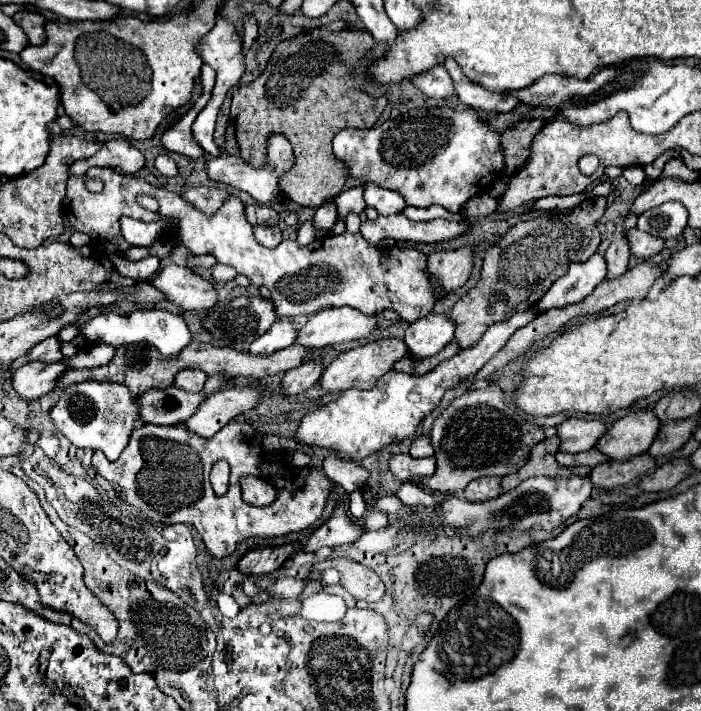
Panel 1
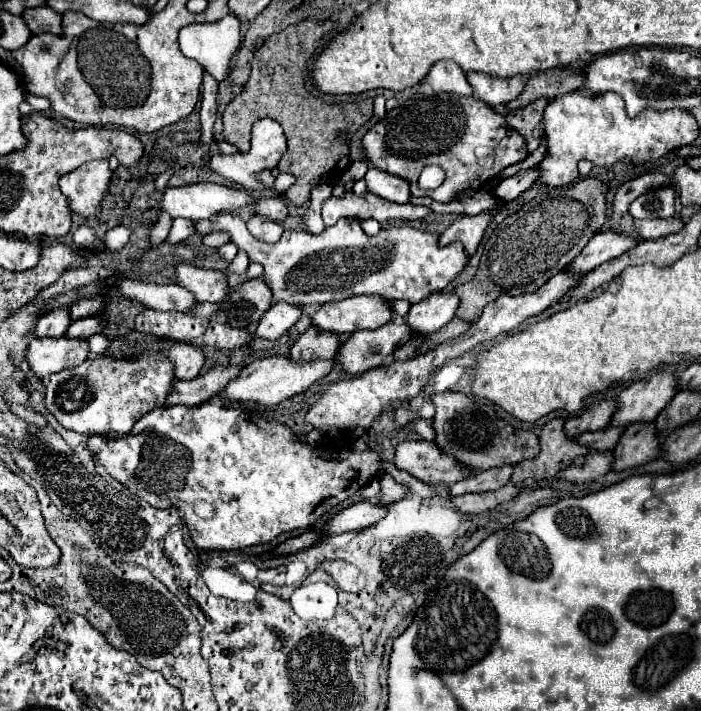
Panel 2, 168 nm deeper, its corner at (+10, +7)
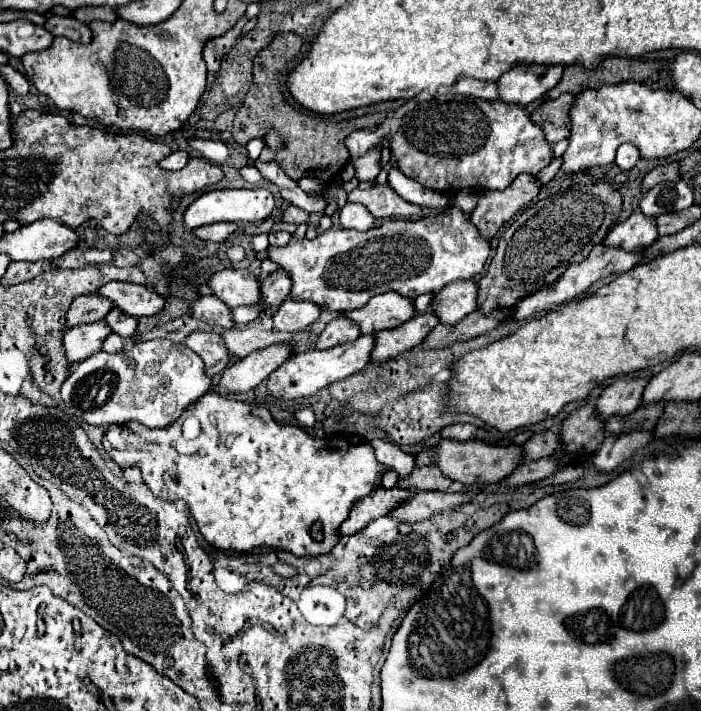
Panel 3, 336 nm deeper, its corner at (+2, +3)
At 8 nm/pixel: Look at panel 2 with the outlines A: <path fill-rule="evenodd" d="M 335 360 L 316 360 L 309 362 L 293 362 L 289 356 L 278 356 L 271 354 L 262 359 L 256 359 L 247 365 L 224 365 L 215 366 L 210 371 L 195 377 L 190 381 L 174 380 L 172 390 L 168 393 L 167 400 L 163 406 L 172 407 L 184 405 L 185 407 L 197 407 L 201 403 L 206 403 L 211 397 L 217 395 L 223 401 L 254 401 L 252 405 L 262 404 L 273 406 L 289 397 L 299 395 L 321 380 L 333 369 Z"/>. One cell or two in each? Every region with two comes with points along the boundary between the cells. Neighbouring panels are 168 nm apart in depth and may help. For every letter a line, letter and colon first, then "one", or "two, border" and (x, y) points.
A: two, border (241, 366), (236, 376), (216, 394)

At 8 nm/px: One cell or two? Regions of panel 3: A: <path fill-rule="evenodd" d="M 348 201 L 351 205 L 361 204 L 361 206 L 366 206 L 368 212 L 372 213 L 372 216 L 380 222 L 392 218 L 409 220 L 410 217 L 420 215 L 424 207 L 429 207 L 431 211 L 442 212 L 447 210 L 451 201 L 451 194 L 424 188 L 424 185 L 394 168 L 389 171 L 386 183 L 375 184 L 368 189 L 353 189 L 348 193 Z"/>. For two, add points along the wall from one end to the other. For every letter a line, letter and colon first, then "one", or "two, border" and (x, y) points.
A: two, border (387, 181), (403, 198), (417, 204), (421, 208)

